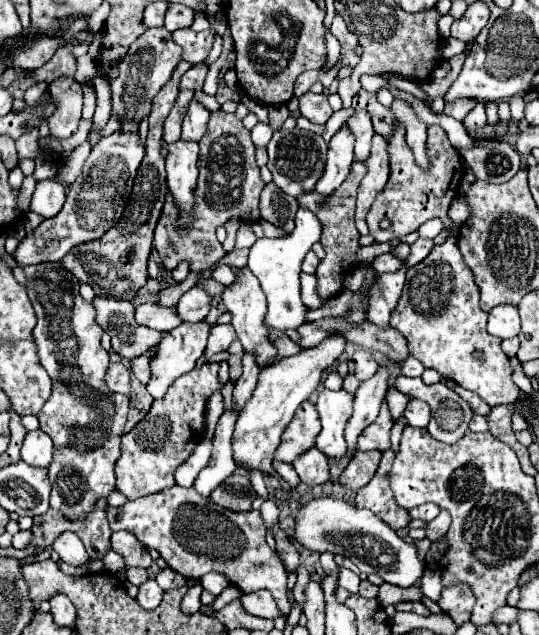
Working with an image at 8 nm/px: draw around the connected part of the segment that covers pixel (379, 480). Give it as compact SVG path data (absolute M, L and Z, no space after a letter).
M385 451L375 477L363 489L357 491L355 507L373 511L381 521L391 525L391 529L401 529L401 527L409 525L411 517L409 517L407 509L397 505L397 501L391 493L391 487L389 487L391 463L393 463L393 453Z

